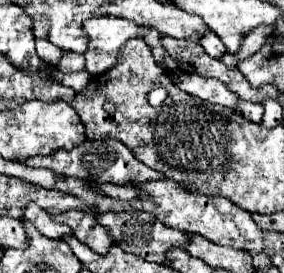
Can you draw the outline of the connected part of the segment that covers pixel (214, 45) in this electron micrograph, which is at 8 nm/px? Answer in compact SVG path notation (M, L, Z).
M210 30L206 36L202 36L202 48L206 50L208 56L220 60L224 54L226 54L226 46L222 44L222 40Z

